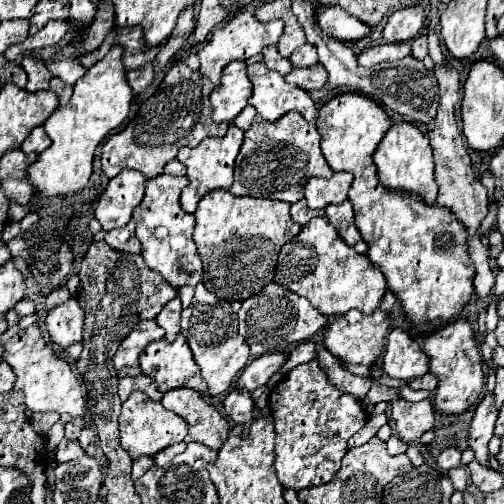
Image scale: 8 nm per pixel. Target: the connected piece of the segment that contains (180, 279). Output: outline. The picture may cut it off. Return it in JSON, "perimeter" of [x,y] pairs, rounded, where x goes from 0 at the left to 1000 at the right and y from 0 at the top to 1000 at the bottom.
{"perimeter":[[[341,347],[302,351],[290,363],[290,387],[282,403],[266,415],[270,466],[282,482],[282,510],[290,526],[310,542],[317,542],[325,558],[333,558],[341,569],[361,569],[361,565],[389,569],[389,562],[401,554],[397,506],[381,474],[389,435],[385,427],[365,423],[353,403],[357,379],[369,367],[373,367],[373,351],[341,351]]]}

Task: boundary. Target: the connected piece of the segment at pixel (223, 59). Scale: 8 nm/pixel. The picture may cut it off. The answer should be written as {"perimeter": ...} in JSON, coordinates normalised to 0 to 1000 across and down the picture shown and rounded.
{"perimeter":[[[492,22],[472,26],[464,38],[456,38],[448,50],[425,58],[413,73],[413,81],[405,85],[405,93],[393,101],[397,113],[397,145],[405,153],[413,153],[425,169],[437,169],[437,145],[440,137],[456,125],[456,121],[488,121],[500,109],[512,109],[528,89],[548,89],[548,81],[556,77],[563,46],[560,42],[536,42],[536,46],[516,46],[508,42],[508,34]]]}

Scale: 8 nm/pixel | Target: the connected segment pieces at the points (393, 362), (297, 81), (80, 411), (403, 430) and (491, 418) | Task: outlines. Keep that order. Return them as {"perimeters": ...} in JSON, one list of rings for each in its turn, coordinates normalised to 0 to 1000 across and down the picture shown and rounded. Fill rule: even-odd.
{"perimeters":[[[[782,653],[770,665],[766,700],[758,712],[758,736],[790,752],[825,752],[849,740],[849,704],[833,692],[829,677],[798,653]]],[[[627,125],[615,133],[579,133],[575,145],[563,149],[563,157],[571,165],[591,169],[603,181],[623,181],[623,177],[639,177],[651,161],[651,145],[643,137],[643,129]]],[[[75,641],[60,645],[56,653],[44,653],[36,665],[28,665],[8,681],[8,716],[32,740],[28,772],[52,780],[52,808],[60,815],[71,819],[111,815],[119,823],[139,823],[139,827],[167,823],[171,800],[167,800],[163,760],[155,752],[155,740],[147,736],[139,716],[111,704],[103,677],[87,669]]],[[[798,788],[778,796],[778,831],[790,863],[806,879],[825,879],[845,855],[861,847],[861,804],[857,792],[813,800]]],[[[964,780],[952,804],[944,808],[940,831],[929,847],[929,883],[940,891],[944,911],[956,923],[968,923],[968,879],[980,867],[980,839],[988,827],[988,812],[980,804],[980,780]]]]}

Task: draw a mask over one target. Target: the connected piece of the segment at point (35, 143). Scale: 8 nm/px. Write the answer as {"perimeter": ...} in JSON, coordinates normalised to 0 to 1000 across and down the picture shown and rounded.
{"perimeter":[[[71,252],[56,272],[52,272],[52,280],[44,284],[44,300],[48,304],[83,304],[87,296],[95,296],[103,288],[103,280],[99,280],[99,272],[91,268],[91,260],[83,256],[83,252]]]}

